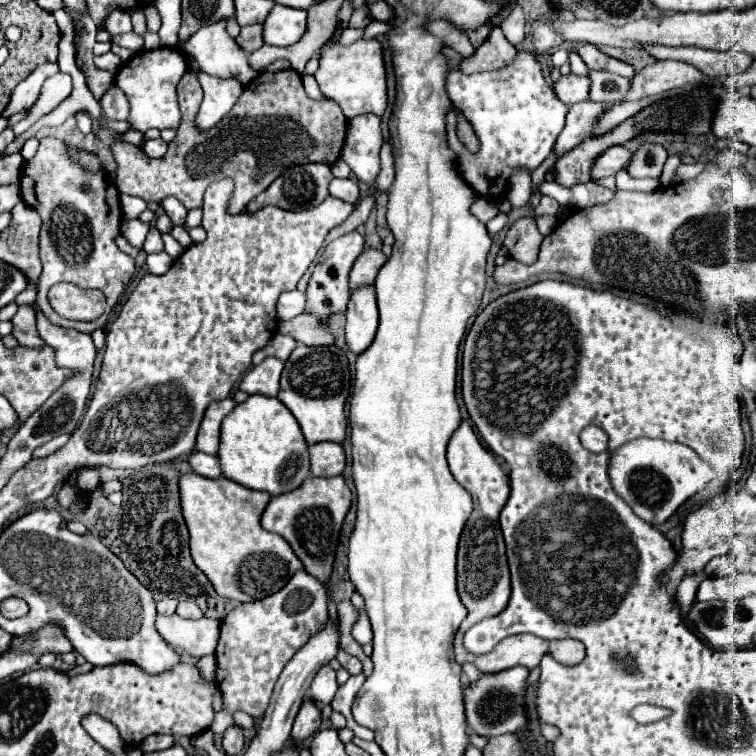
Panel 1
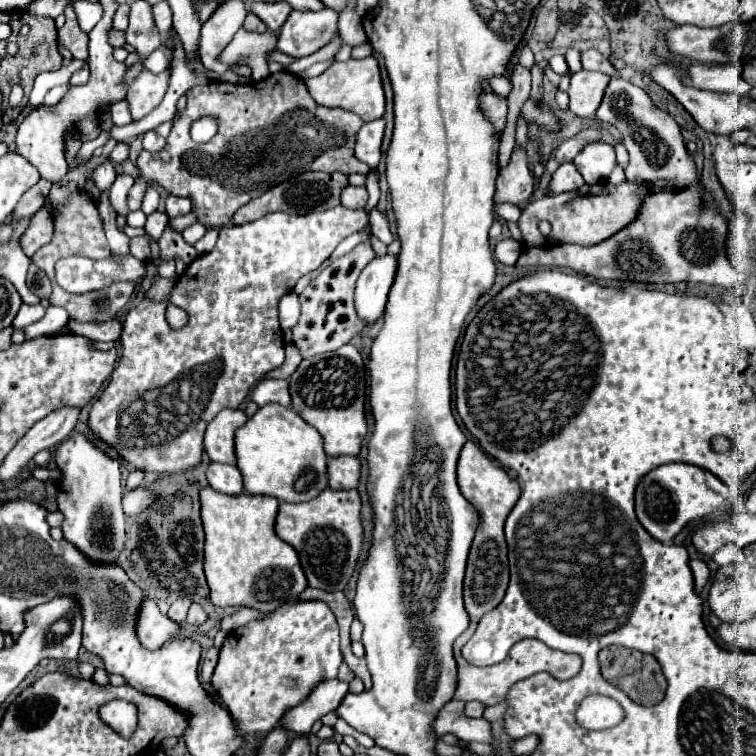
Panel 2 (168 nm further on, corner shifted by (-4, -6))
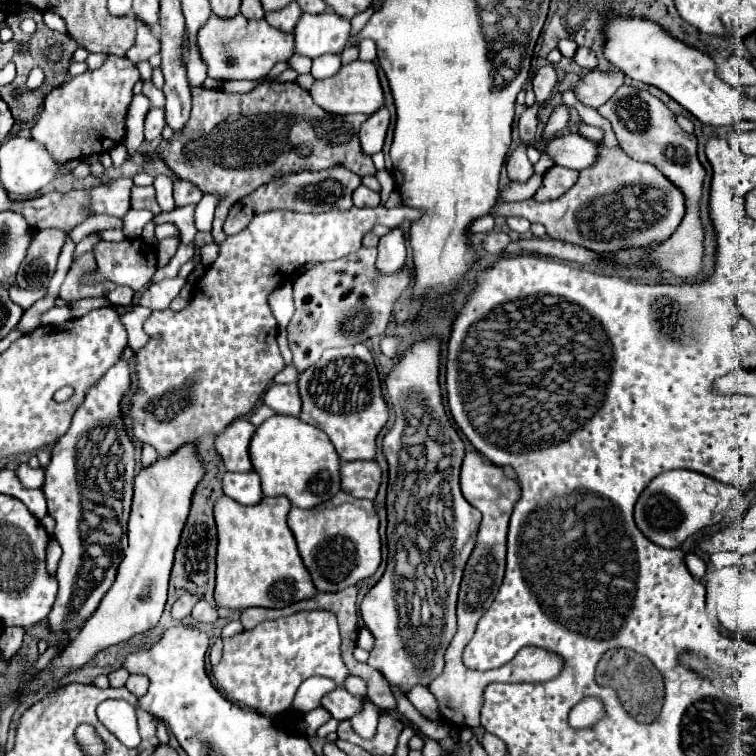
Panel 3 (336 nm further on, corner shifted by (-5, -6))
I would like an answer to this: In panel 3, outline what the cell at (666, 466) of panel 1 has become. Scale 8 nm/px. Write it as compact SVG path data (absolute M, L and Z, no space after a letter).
M676 469L676 471L664 471L658 477L654 477L648 487L640 493L634 519L638 529L656 545L676 549L680 547L692 533L700 531L702 527L718 523L730 501L740 495L738 489L732 485L724 485L712 477L706 477L696 471L688 469Z

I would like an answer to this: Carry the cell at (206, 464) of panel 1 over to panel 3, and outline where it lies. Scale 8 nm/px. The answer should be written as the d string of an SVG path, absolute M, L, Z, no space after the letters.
M226 471L222 477L222 489L224 495L232 497L242 505L256 505L264 497L260 489L260 477L254 471L248 473Z

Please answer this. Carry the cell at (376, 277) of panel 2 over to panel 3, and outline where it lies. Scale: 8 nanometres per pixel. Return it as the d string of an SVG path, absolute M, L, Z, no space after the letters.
M392 229L378 245L376 269L380 275L394 275L406 263L406 243L400 229Z

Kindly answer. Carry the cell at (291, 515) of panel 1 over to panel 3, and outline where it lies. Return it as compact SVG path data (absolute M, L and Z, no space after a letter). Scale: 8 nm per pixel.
M338 491L332 499L312 509L292 507L288 513L288 527L318 591L342 591L344 587L374 575L380 565L378 515L368 499Z

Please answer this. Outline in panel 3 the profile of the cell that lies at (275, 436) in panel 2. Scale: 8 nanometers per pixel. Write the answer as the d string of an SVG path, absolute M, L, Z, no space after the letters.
M272 415L250 441L250 461L260 475L266 497L288 497L296 507L316 507L340 491L340 457L324 431L300 421L298 417Z

